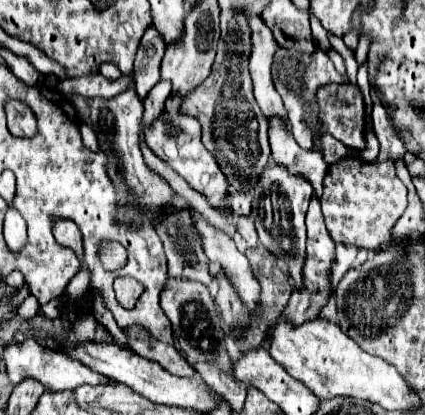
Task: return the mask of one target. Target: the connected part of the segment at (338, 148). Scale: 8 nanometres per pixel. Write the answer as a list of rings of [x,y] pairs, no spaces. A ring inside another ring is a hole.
[[[330,133],[322,135],[322,155],[326,159],[326,163],[334,163],[340,157],[346,157],[348,148],[342,144],[338,139],[334,139]]]

